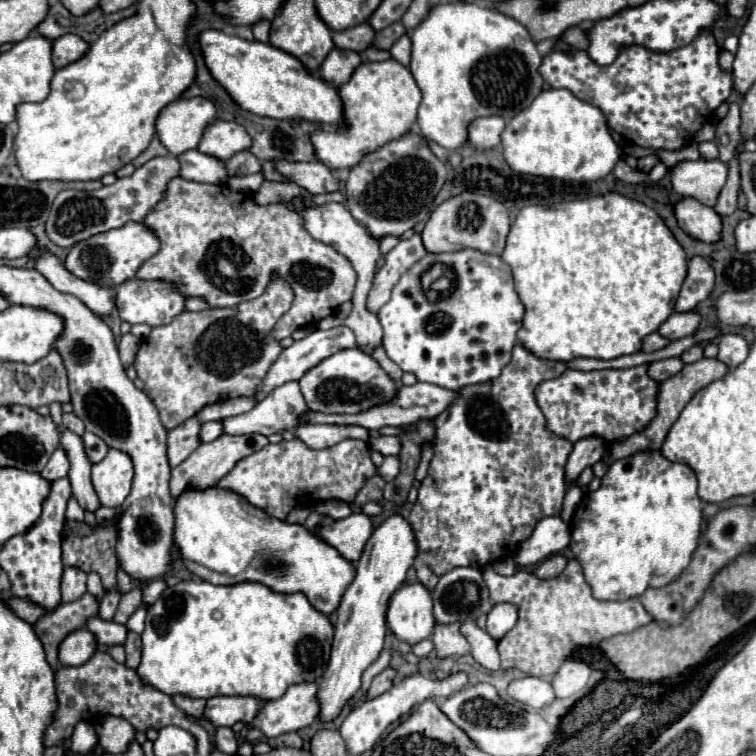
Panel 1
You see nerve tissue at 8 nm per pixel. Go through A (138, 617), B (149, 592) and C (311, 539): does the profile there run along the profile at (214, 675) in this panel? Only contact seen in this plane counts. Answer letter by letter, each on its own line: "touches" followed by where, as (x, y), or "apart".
A: touches (144, 619)
B: touches (157, 598)
C: touches (268, 588)

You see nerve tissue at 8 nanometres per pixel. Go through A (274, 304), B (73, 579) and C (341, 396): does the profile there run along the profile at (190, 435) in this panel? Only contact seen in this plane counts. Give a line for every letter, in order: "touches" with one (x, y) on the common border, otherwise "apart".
A: touches (181, 422)
B: apart
C: apart

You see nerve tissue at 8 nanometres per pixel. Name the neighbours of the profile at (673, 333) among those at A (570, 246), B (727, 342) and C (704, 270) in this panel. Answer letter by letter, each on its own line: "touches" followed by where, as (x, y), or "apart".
A: touches (664, 321)
B: apart
C: touches (684, 311)

